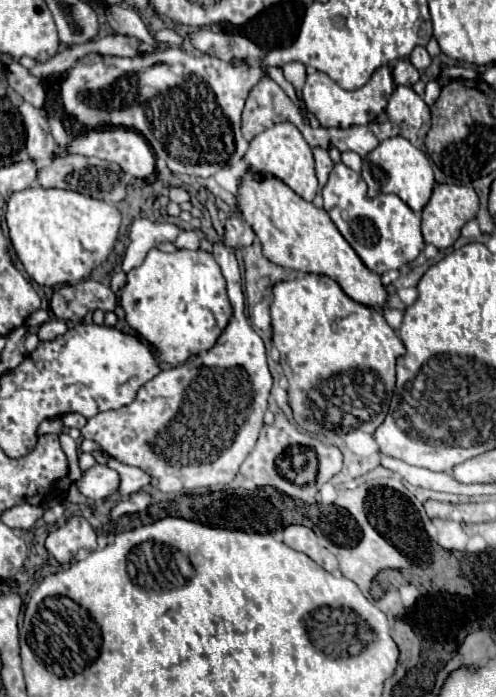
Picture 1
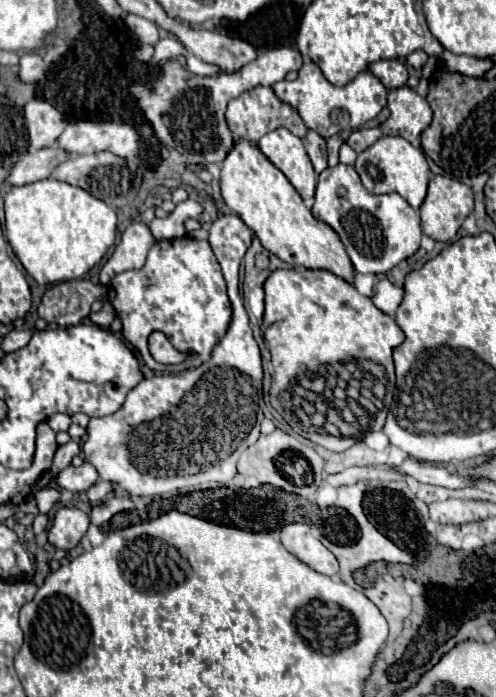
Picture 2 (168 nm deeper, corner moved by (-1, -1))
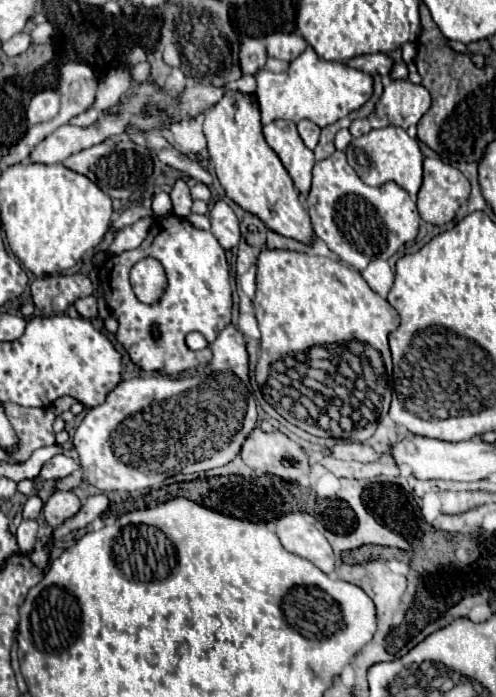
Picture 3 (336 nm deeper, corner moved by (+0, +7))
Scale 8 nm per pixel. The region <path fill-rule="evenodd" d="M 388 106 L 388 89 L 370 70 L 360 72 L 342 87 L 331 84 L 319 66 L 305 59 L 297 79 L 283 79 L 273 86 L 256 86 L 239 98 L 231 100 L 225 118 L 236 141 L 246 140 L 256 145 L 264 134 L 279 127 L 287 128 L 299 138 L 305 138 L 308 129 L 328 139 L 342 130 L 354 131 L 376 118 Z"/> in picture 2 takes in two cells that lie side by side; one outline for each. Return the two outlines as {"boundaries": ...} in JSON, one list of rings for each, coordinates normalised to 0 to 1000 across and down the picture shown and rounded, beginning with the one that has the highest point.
{"boundaries":[[[[615,85],[599,113],[571,113],[544,123],[556,138],[595,155],[615,181],[661,199],[690,187],[714,188],[758,169],[772,154],[782,152],[782,128],[746,100],[726,103],[704,121],[690,125],[667,121],[643,95]]],[[[516,123],[500,132],[486,135],[482,141],[466,143],[454,159],[454,169],[470,197],[476,202],[496,201],[504,207],[516,208],[532,192],[546,189],[563,182],[579,184],[589,192],[597,192],[603,198],[615,198],[621,184],[615,181],[611,171],[603,166],[603,161],[569,146],[556,138],[550,126],[542,123]]]]}

